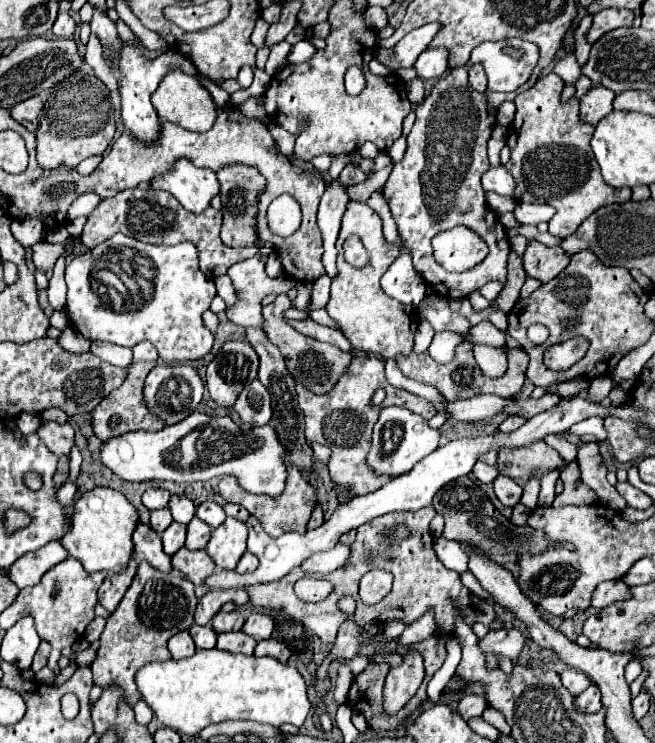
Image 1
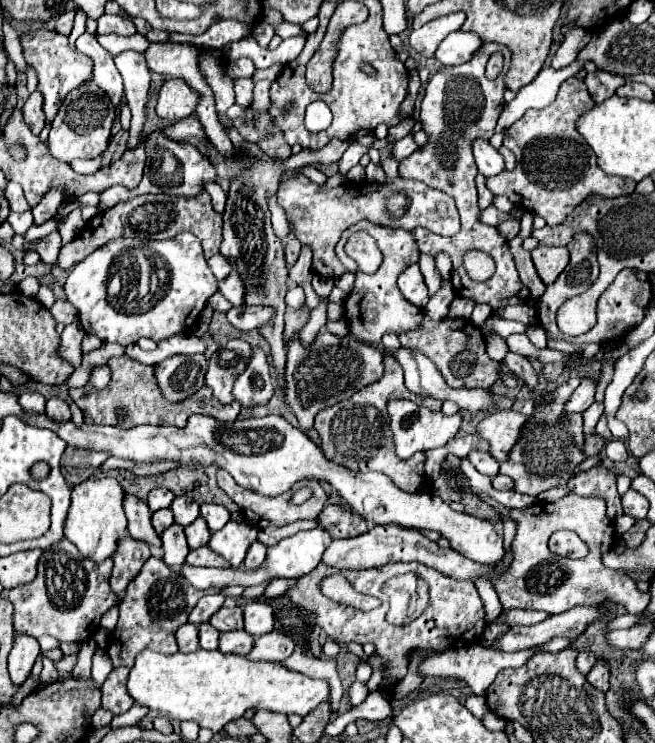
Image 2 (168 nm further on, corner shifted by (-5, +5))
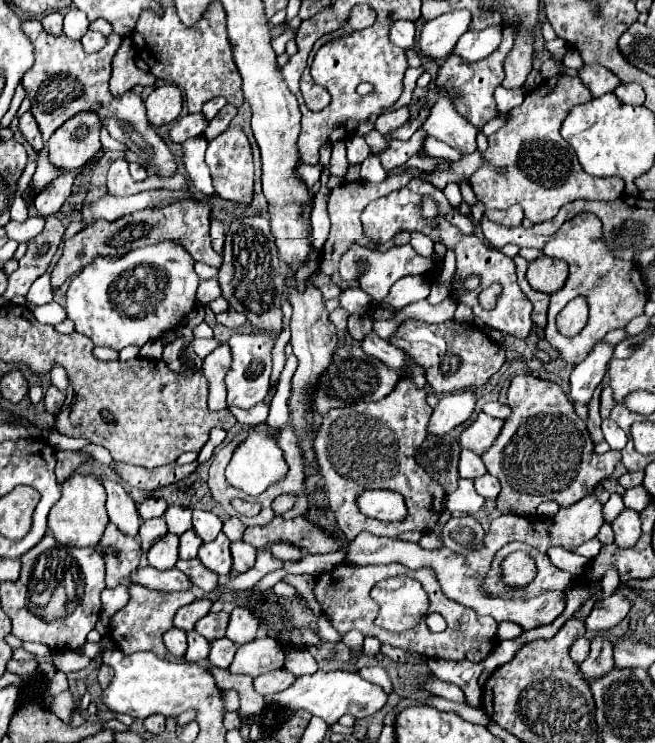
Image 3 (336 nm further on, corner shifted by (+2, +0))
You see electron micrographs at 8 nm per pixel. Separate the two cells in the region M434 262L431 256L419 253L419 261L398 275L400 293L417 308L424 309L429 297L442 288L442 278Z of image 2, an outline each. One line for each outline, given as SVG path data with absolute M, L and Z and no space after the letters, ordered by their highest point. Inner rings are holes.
M419 253L419 261L417 263L422 271L426 287L428 287L429 297L442 288L442 278L434 262L434 258L431 258L431 256Z
M418 263L405 267L405 270L400 272L397 286L402 296L412 305L420 309L426 307L426 303L429 301L429 291Z

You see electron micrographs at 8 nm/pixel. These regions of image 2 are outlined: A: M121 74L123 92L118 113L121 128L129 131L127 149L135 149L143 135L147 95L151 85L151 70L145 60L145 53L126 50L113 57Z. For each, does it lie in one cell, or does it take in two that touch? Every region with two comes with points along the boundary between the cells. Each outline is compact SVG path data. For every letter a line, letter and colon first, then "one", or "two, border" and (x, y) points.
A: two, border (124, 96), (130, 111), (129, 130)

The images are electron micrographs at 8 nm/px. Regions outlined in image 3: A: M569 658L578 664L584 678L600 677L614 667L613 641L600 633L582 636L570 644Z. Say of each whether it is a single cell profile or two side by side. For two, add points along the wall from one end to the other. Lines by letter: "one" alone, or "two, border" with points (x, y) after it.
A: two, border (590, 637), (589, 652), (578, 664)

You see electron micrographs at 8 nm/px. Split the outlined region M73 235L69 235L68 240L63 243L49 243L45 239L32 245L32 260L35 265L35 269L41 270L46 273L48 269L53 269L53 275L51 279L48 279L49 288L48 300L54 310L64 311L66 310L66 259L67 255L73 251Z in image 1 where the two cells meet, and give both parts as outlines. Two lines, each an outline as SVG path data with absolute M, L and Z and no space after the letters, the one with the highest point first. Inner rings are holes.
M69 235L67 243L65 243L64 253L58 257L55 267L53 267L53 275L51 279L48 279L49 288L48 291L48 300L54 310L64 311L66 310L66 281L65 281L65 271L66 271L66 259L67 255L73 251L73 246L76 245L73 243L73 235Z
M45 239L37 242L35 245L32 245L32 252L33 252L33 255L32 255L32 260L33 260L33 263L35 265L35 269L38 269L38 270L41 270L41 272L44 272L46 273L46 271L48 269L53 269L53 267L55 267L55 263L57 263L57 259L59 256L62 255L62 253L64 253L64 249L65 249L65 243L67 243L67 239L66 241L64 241L63 243L49 243L47 242Z

